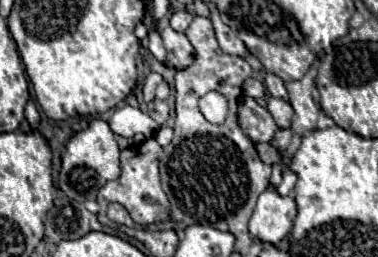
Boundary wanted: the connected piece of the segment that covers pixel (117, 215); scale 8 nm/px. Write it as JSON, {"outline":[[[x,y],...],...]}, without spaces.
{"outline":[[[110,204],[108,206],[108,218],[116,224],[124,224],[128,228],[134,228],[136,224],[130,220],[130,216],[126,216],[126,208],[122,208],[120,204]]]}

